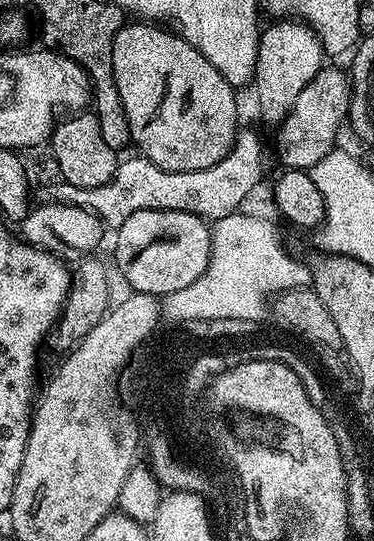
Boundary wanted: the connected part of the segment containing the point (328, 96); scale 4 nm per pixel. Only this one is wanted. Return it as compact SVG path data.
M331 64L324 65L322 70L301 88L301 96L297 96L297 104L285 116L283 122L278 123L279 130L279 158L284 167L292 170L307 170L336 149L335 137L339 129L345 126L351 108L351 79L346 69L338 70Z

